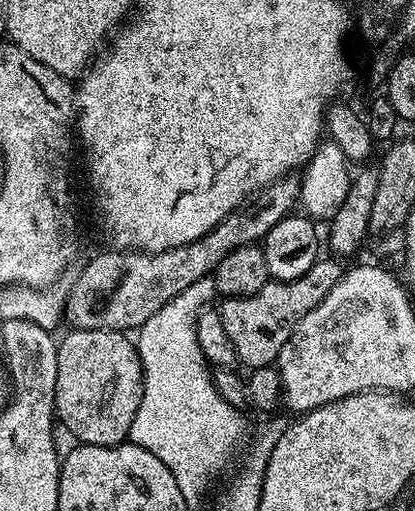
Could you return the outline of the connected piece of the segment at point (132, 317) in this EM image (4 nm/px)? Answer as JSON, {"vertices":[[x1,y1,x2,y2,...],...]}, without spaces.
{"vertices":[[289,174,280,180,275,180,273,184,267,184,265,188,260,189,255,196,251,197,250,202,245,203,239,208,235,208,230,215,222,218,214,230,207,232,201,240,195,240,193,244,171,248,165,252,138,252,135,250,111,250,104,252,101,256,96,256,80,272,80,277,72,284,72,289,68,292,68,300,63,301,64,314,63,319,69,320,73,329,89,328,90,330,108,330,127,333,130,329,138,330,170,298,178,298,186,286,198,282,198,278,215,272,218,262,226,258,226,254,238,250,247,244,259,245,266,234,270,234,270,229,282,218,289,215,297,207,300,199,300,180,295,175]]}

